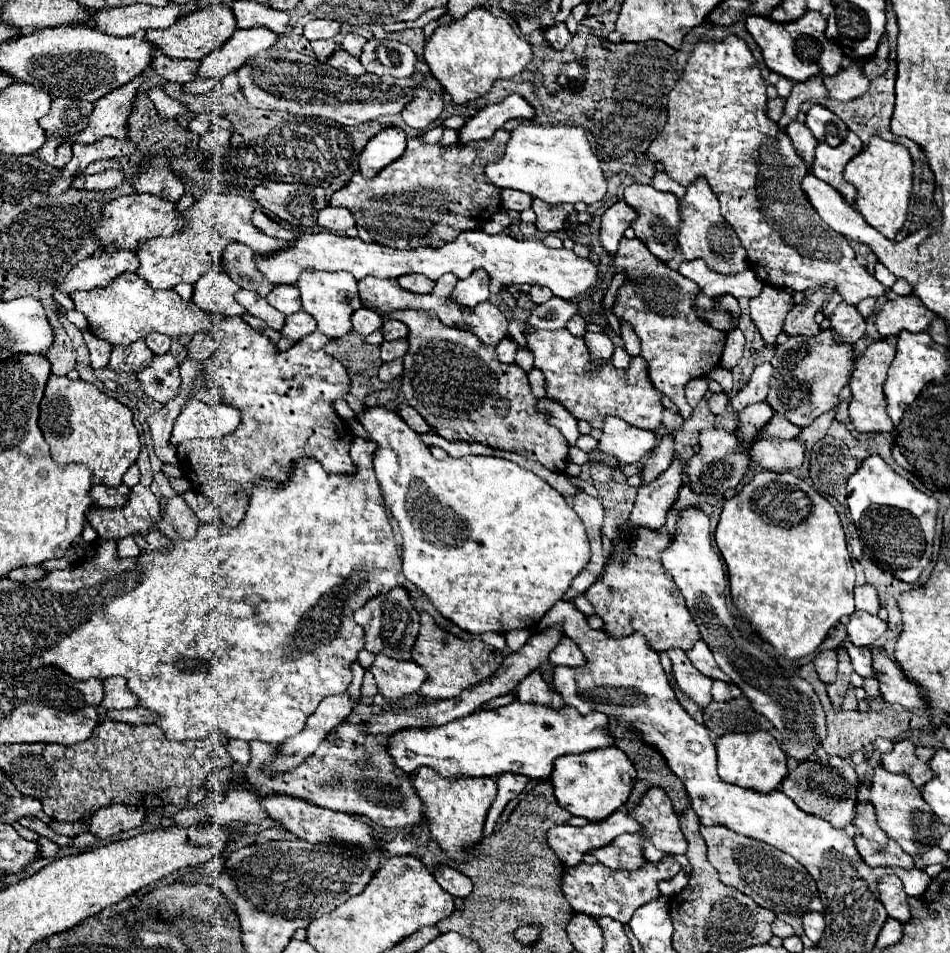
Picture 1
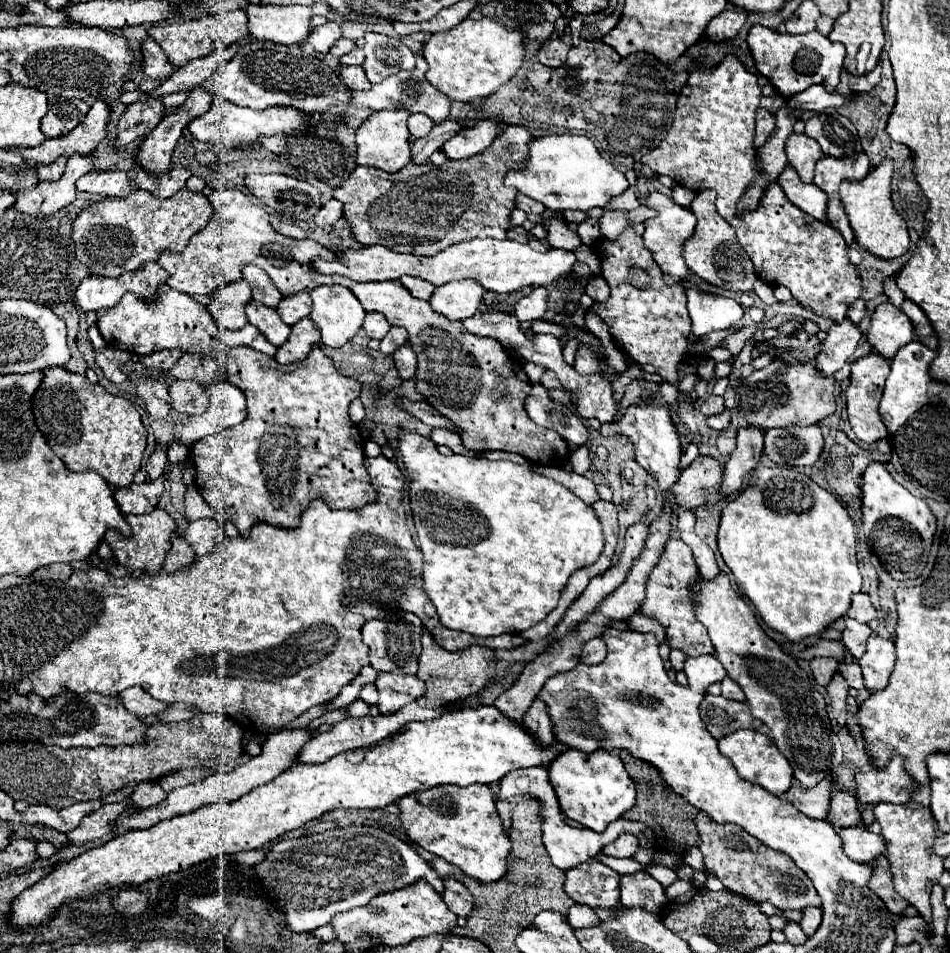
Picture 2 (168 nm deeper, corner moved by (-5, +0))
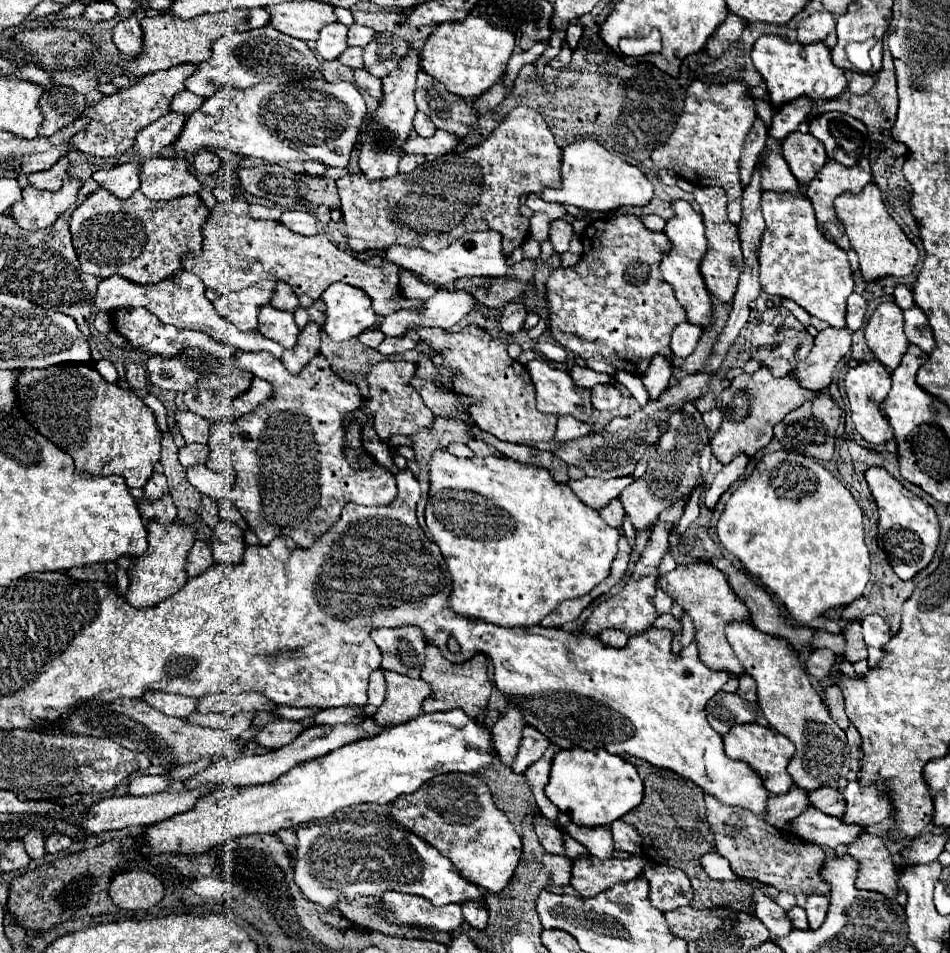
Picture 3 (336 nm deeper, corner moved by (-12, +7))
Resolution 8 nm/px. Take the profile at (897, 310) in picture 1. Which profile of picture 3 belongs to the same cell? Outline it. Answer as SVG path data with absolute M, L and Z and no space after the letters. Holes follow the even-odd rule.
M894 302L880 304L866 324L866 344L888 370L900 364L908 348L908 338L904 336L904 316L902 308Z

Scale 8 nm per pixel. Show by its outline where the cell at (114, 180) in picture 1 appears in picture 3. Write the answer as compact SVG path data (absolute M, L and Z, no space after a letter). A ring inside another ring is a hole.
M126 162L126 164L114 166L110 170L98 170L98 172L92 174L92 180L96 180L102 188L110 190L116 196L128 198L128 196L132 196L134 190L140 188L138 164Z

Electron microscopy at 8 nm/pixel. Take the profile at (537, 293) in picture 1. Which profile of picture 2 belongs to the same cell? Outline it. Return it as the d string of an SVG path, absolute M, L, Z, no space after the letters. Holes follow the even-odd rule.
M533 287L533 291L515 305L515 317L519 321L537 321L547 311L547 291Z

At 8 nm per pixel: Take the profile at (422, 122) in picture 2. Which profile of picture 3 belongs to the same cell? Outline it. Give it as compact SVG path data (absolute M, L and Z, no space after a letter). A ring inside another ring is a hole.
M418 112L418 114L414 116L414 130L416 130L418 136L428 138L428 136L434 136L436 126L432 124L432 120L428 120L428 116L424 116L424 112Z

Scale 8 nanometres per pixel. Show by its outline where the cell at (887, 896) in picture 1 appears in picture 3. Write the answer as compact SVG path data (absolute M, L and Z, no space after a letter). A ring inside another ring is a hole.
M864 834L852 846L842 848L856 860L860 860L860 872L856 876L856 886L864 890L876 890L888 898L898 894L898 874L892 854L884 846L884 840L874 834Z

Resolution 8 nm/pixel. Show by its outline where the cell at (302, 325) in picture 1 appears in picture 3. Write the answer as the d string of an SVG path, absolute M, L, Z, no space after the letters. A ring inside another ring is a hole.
M308 322L306 328L300 332L298 342L292 350L284 350L282 364L290 374L300 372L316 354L320 352L320 328L318 324Z

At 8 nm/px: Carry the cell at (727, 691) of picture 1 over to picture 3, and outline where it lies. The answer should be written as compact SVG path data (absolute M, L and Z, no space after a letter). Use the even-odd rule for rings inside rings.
M742 674L742 676L738 676L738 682L740 682L740 686L738 686L736 694L742 696L744 700L748 700L748 702L756 702L756 684L754 684L754 678L750 674Z

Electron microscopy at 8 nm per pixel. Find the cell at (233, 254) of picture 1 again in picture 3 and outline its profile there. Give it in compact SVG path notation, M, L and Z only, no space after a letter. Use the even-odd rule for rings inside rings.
M276 282L276 292L272 294L272 300L270 304L278 310L296 310L300 304L298 304L298 298L296 294L292 292L292 286L290 284L284 284L284 282Z

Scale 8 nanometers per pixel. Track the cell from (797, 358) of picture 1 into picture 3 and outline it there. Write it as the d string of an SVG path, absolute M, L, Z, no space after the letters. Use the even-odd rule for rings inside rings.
M764 366L752 374L742 372L740 376L736 376L732 380L730 388L726 388L720 394L720 410L722 410L724 420L722 420L720 430L710 440L714 456L722 464L728 464L738 452L754 456L760 448L764 448L772 440L772 428L788 412L792 412L794 408L804 404L804 400L814 400L816 396L820 396L820 392L822 390L800 388L800 384L796 384L796 380L792 380L792 374L788 374L784 378L776 378Z

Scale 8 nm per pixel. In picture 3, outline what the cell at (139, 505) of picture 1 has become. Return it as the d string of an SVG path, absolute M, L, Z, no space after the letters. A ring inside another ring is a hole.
M158 520L148 522L148 550L142 556L132 556L128 558L128 578L130 586L126 592L126 600L136 606L154 606L160 600L168 598L170 594L178 592L184 582L188 580L186 574L186 554L192 548L196 540L196 526L188 522L178 522L174 520L172 524L160 524Z

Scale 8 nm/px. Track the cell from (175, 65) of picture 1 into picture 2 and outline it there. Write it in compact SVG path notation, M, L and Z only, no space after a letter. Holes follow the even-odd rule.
M145 39L141 43L141 53L143 53L143 73L151 79L167 79L169 75L175 73L175 67L169 65L165 53L159 49L159 45L153 39Z

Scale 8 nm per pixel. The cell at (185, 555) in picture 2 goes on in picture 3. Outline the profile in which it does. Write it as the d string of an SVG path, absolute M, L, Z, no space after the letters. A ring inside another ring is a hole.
M196 540L194 546L188 552L188 558L186 558L186 572L188 572L188 576L192 578L192 576L204 572L204 568L208 568L210 564L214 564L214 560L212 560L208 542Z

